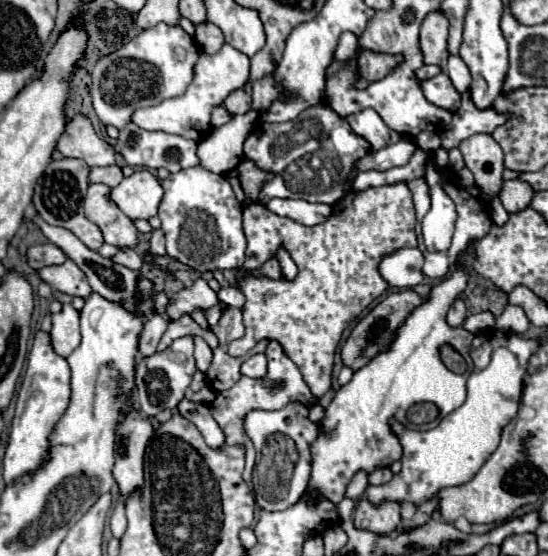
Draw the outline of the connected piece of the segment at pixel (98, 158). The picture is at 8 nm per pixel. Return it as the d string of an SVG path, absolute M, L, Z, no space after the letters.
M76 115L66 125L66 133L58 141L58 151L64 157L78 157L90 167L106 167L114 163L114 147L94 133L90 121L84 115Z

